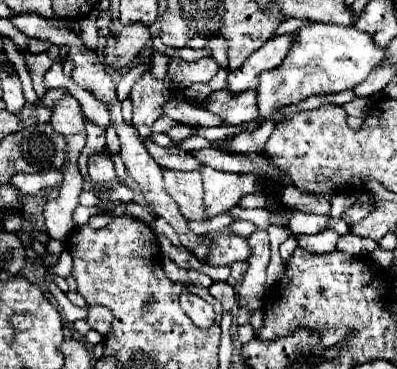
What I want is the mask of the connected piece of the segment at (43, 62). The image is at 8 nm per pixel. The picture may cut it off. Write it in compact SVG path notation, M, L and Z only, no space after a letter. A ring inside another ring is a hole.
M55 45L49 47L45 53L31 53L31 51L21 49L21 55L25 57L25 63L27 63L27 71L31 75L33 87L39 97L43 97L47 93L47 87L43 83L43 75L57 61L57 53L59 53L59 47L55 47Z

